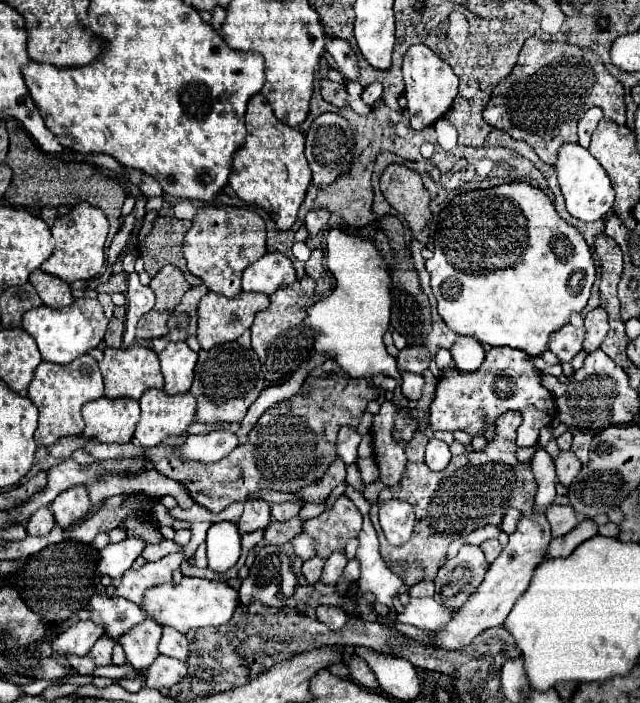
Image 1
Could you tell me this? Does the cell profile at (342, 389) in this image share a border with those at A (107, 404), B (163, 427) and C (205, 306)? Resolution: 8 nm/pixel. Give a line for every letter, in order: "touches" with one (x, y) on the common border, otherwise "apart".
A: touches (110, 442)
B: touches (159, 443)
C: apart

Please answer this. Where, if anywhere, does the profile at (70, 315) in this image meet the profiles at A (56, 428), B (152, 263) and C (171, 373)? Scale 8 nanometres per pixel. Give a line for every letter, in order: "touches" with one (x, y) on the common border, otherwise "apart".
A: touches (64, 364)
B: apart
C: apart

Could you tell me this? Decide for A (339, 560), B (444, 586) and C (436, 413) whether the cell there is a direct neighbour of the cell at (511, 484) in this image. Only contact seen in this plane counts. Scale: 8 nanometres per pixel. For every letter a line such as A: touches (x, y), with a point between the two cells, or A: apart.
A: apart
B: touches (437, 571)
C: touches (517, 427)

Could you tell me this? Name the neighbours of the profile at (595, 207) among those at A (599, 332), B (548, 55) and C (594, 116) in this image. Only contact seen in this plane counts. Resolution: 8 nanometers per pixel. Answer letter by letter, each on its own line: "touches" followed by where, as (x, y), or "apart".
A: apart
B: touches (561, 147)
C: touches (581, 145)

